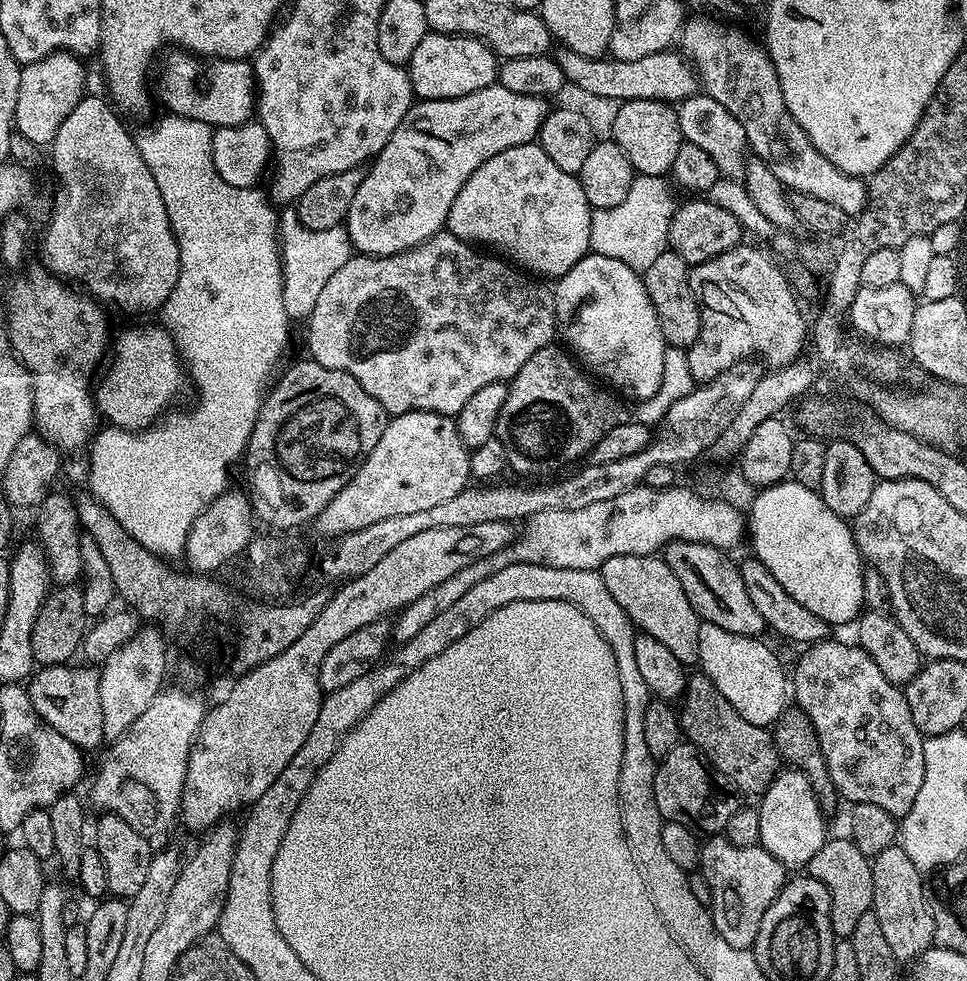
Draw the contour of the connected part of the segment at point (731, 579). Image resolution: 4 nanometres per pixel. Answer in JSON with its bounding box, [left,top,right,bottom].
[662,540,765,637]

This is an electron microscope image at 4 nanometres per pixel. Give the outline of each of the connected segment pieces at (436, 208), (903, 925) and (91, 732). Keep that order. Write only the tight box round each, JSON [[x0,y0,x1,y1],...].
[[346,82,549,256],[871,843,934,962],[26,664,105,750]]

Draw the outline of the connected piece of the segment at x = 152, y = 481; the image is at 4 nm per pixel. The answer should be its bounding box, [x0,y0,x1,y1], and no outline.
[86,114,290,558]

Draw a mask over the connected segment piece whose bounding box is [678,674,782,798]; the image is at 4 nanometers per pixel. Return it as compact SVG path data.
M703 674L689 675L688 684L684 688L684 695L678 704L678 711L683 739L696 746L713 767L729 780L738 793L745 797L747 797L746 795L753 796L753 798L764 795L764 792L774 782L776 773L782 764L782 757L776 751L773 733L767 727L759 728L756 725L751 725L750 722L746 722L746 719L738 714L738 710L722 696L717 686L714 686L714 682Z

